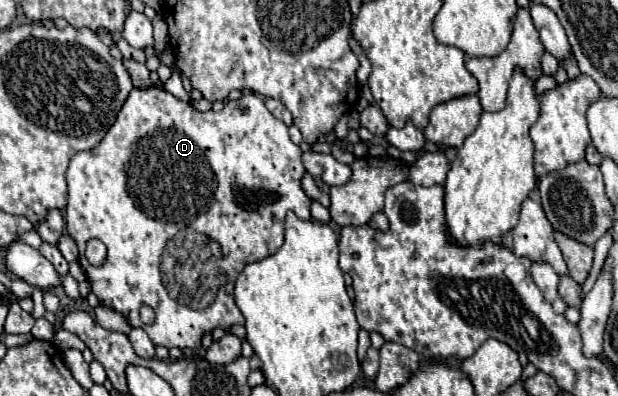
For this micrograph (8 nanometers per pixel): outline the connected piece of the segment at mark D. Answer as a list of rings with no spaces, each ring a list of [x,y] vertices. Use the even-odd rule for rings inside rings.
[[[157,87],[133,89],[133,91],[129,93],[125,105],[121,107],[121,111],[119,111],[119,115],[117,115],[113,127],[111,127],[111,129],[107,131],[107,135],[103,137],[103,141],[101,141],[95,149],[91,149],[91,151],[81,151],[81,153],[77,153],[77,155],[71,159],[69,169],[67,169],[67,187],[69,187],[69,201],[67,201],[67,209],[65,209],[65,215],[67,215],[67,233],[75,239],[77,247],[79,247],[79,263],[81,263],[81,267],[83,267],[83,271],[85,271],[89,283],[91,283],[91,289],[93,289],[93,293],[95,293],[97,299],[99,299],[99,303],[105,305],[105,307],[109,307],[109,309],[119,311],[121,315],[125,315],[127,321],[131,323],[131,327],[141,327],[141,329],[149,335],[149,339],[151,339],[155,345],[163,345],[163,347],[167,347],[167,349],[171,349],[171,347],[179,347],[179,349],[189,347],[189,349],[195,349],[195,347],[201,345],[201,335],[203,335],[205,331],[213,331],[215,327],[227,329],[227,327],[231,327],[231,325],[243,325],[245,319],[243,319],[241,311],[235,307],[235,301],[233,301],[233,283],[235,283],[239,271],[243,271],[243,267],[245,267],[247,263],[253,263],[253,261],[265,259],[267,255],[273,255],[273,253],[283,245],[283,225],[285,225],[285,213],[287,213],[287,211],[293,211],[299,219],[311,219],[311,213],[309,213],[309,203],[311,203],[311,199],[309,199],[309,197],[305,195],[305,191],[301,189],[301,177],[303,177],[303,173],[305,173],[301,155],[303,155],[303,151],[299,149],[299,145],[295,145],[295,143],[289,139],[289,133],[287,133],[285,123],[279,121],[279,119],[275,119],[275,117],[267,111],[263,99],[257,97],[257,95],[249,95],[249,97],[243,95],[241,99],[229,101],[221,111],[205,111],[205,113],[201,113],[201,111],[193,109],[189,103],[179,101],[177,97],[173,97],[171,93],[167,93],[165,89],[157,89]],[[183,227],[193,227],[195,231],[199,231],[199,233],[203,233],[203,235],[215,239],[215,241],[221,245],[223,259],[227,259],[227,283],[219,289],[219,295],[215,297],[215,303],[219,303],[219,305],[211,303],[211,307],[207,307],[207,311],[191,311],[189,307],[183,307],[183,305],[175,303],[175,301],[167,295],[167,291],[165,291],[165,287],[163,287],[163,283],[161,283],[159,259],[161,259],[163,247],[165,247],[167,239],[171,239],[171,235],[175,235],[175,233],[177,233],[179,229],[183,229]],[[89,239],[101,239],[101,241],[107,245],[107,261],[105,261],[103,265],[99,265],[99,267],[97,267],[97,265],[91,265],[91,263],[87,261],[87,257],[85,257],[85,243],[87,243]],[[143,303],[149,305],[149,307],[155,311],[155,315],[157,315],[157,319],[155,319],[153,325],[143,325],[141,319],[139,319],[139,309],[141,309]],[[163,303],[169,303],[167,309],[161,309]]]

